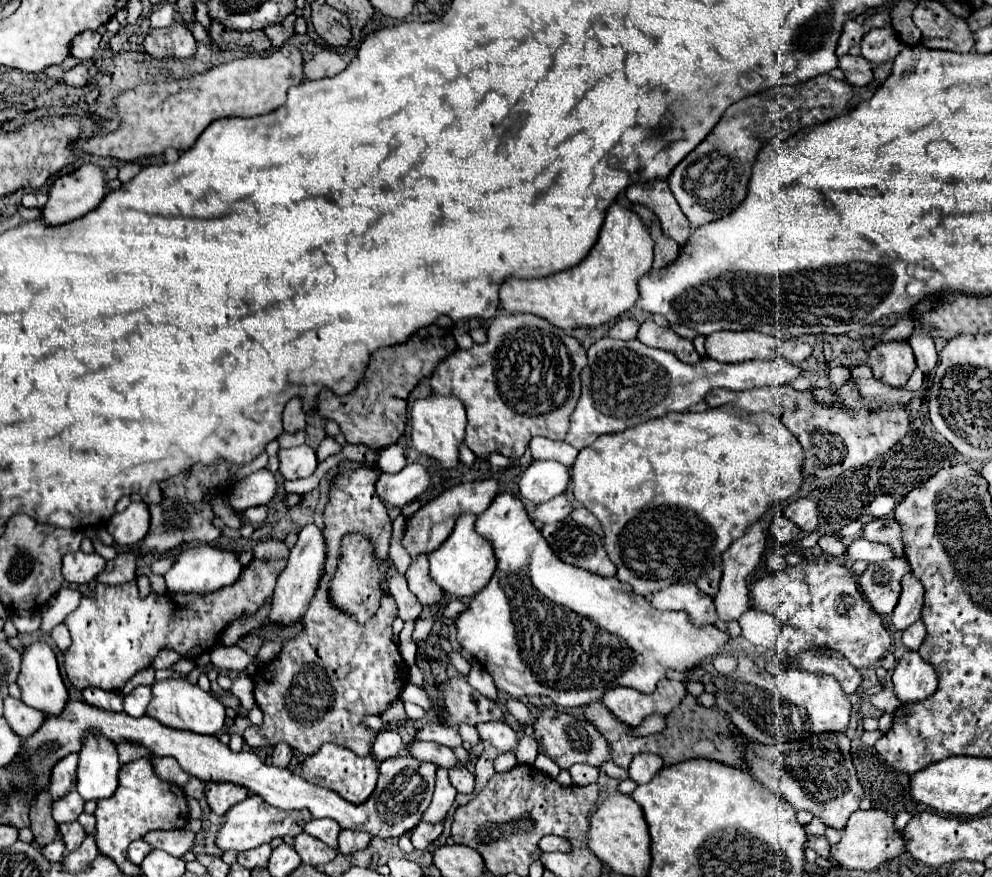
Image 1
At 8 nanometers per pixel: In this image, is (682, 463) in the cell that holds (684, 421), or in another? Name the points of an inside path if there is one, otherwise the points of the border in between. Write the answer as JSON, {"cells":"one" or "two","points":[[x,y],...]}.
{"cells":"one","points":[[679,461]]}

